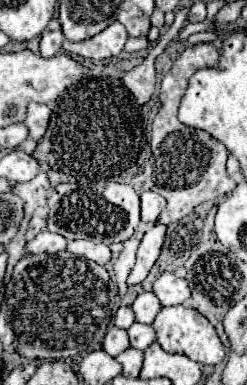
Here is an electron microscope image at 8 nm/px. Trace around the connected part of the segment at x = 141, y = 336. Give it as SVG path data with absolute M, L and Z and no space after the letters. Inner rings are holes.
M134 323L130 329L128 329L128 337L130 337L130 347L134 349L148 349L154 341L156 341L156 333L150 325L142 325L142 323Z

